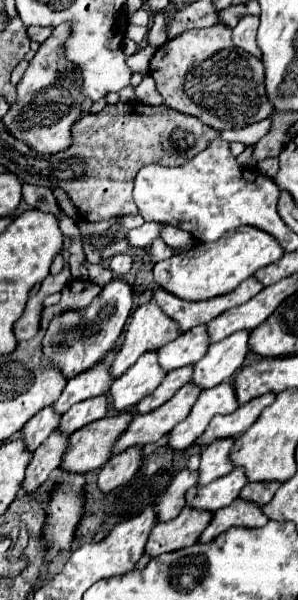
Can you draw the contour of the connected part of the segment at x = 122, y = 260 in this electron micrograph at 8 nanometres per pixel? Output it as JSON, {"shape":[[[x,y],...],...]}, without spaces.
{"shape":[[[114,255],[114,257],[110,259],[110,271],[112,271],[114,275],[124,275],[124,273],[130,271],[130,267],[132,267],[130,255]]]}

